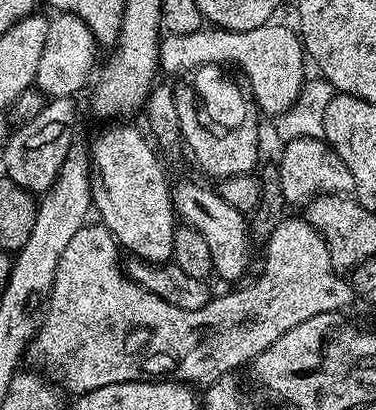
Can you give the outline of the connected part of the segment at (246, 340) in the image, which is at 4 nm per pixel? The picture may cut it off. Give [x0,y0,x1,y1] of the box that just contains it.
[27,221,355,393]

